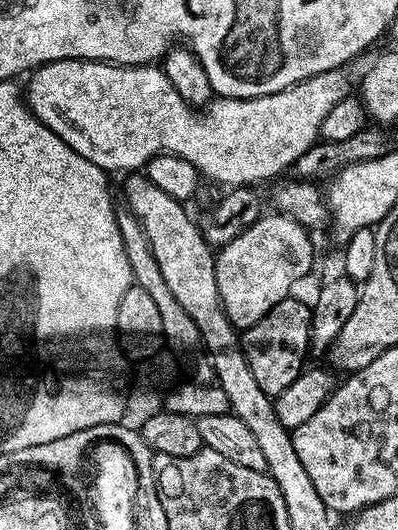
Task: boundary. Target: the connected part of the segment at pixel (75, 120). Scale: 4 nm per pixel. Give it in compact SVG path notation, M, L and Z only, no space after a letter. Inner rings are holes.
M50 61L47 65L38 66L37 69L29 74L30 82L24 85L24 100L30 106L30 112L46 124L56 135L60 135L60 139L64 139L64 143L68 143L68 147L72 147L72 151L84 155L84 159L96 163L96 167L105 169L111 174L118 173L121 169L130 169L126 171L145 170L147 163L154 156L160 156L162 153L171 153L194 164L203 178L208 179L208 177L211 177L212 180L226 185L222 187L254 187L259 184L257 181L266 181L269 177L274 176L274 178L277 178L279 175L282 175L277 175L277 173L282 173L285 169L287 172L294 166L296 159L300 159L300 155L304 155L304 151L308 151L318 144L322 136L324 119L328 119L332 107L336 107L336 103L340 103L340 99L344 99L348 95L344 74L345 72L342 69L324 71L320 75L309 77L308 80L296 83L284 91L276 91L272 95L264 95L263 97L218 97L199 111L195 106L190 105L180 97L180 91L176 91L176 87L172 87L168 75L153 64L111 65L105 61Z

